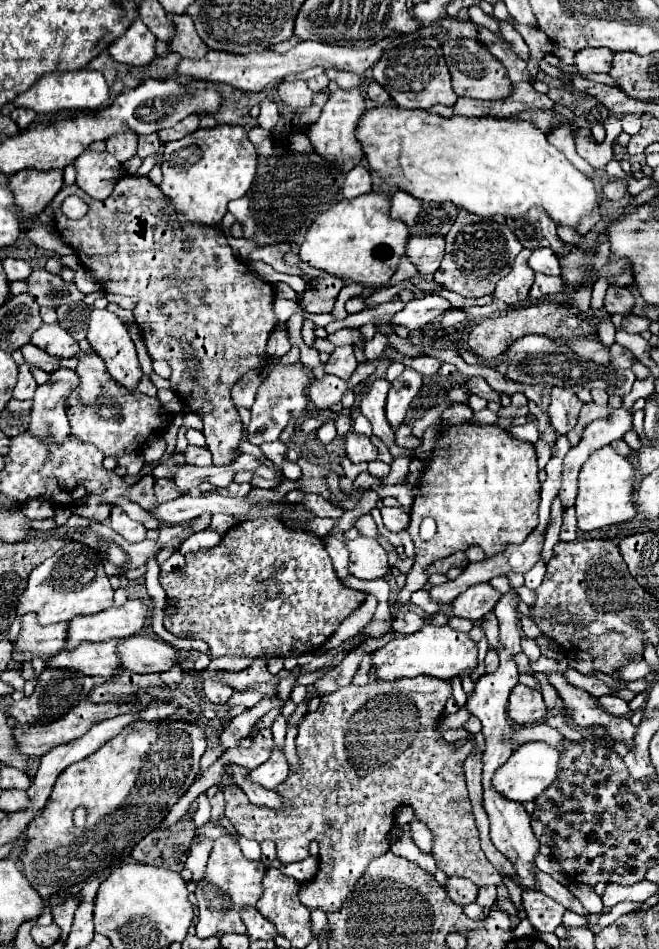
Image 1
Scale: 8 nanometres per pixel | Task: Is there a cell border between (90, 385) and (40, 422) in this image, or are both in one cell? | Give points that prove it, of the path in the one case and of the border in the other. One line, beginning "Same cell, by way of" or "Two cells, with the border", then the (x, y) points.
Two cells, with the border (70, 434), (70, 423), (67, 417), (66, 406), (71, 391), (74, 391), (78, 384), (80, 384), (80, 377), (76, 369)

